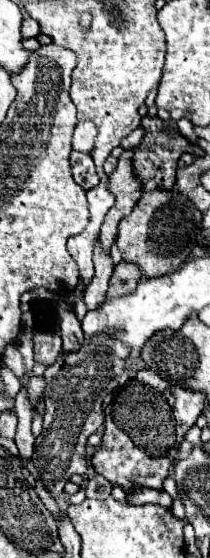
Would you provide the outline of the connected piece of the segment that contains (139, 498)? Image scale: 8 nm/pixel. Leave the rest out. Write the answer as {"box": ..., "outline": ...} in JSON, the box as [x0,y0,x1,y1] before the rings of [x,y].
{"box":[128,488,172,510],"outline":[[[136,488],[134,494],[128,496],[128,500],[136,506],[140,506],[140,504],[158,504],[158,506],[164,506],[166,510],[172,508],[172,498],[166,492],[152,490],[152,488]]]}

